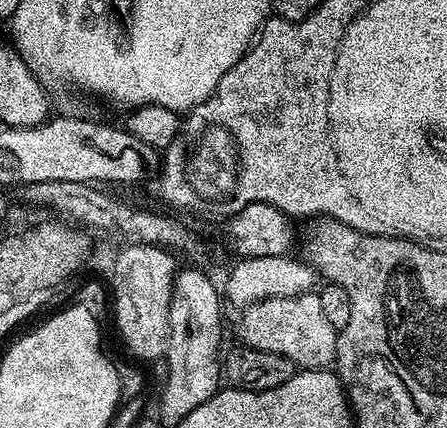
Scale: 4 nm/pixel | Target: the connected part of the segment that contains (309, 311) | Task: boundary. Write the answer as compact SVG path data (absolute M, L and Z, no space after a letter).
M313 291L301 296L273 296L241 309L238 336L243 345L256 350L268 350L288 358L299 369L322 370L334 363L338 332L320 310L320 298Z

